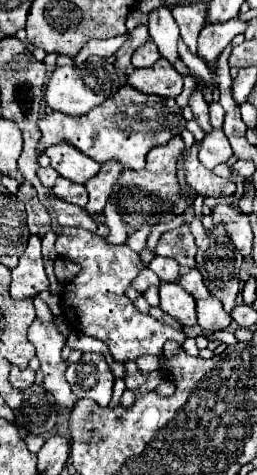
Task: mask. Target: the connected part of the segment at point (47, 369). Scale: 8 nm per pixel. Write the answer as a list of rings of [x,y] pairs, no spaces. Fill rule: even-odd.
[[[36,320],[30,326],[28,340],[34,344],[36,356],[40,360],[40,370],[44,372],[44,388],[56,398],[56,404],[60,406],[62,414],[68,416],[68,412],[74,410],[78,398],[72,394],[70,384],[64,378],[66,364],[64,364],[60,352],[66,344],[66,338],[62,334],[58,334],[58,330],[54,328],[52,322],[44,324],[44,322]]]

